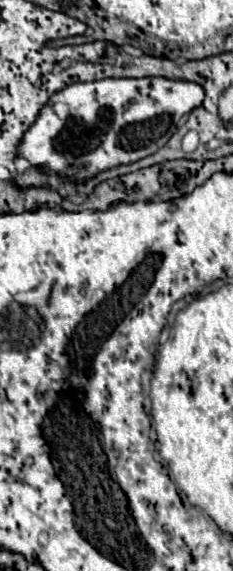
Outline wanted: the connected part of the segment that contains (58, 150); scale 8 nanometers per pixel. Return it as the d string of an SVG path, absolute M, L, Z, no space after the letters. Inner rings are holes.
M104 78L94 82L78 82L56 92L50 102L40 110L36 122L26 130L18 144L18 156L26 158L40 174L56 174L64 180L88 180L96 174L116 168L120 164L132 164L160 150L174 134L180 118L204 100L202 86L184 80L168 78ZM62 102L68 106L68 116L58 118L52 112L52 104ZM74 146L96 146L84 154L74 152Z

